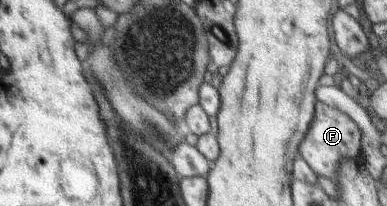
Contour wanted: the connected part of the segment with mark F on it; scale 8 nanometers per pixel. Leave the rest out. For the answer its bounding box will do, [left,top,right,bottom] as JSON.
[299,102,361,181]

